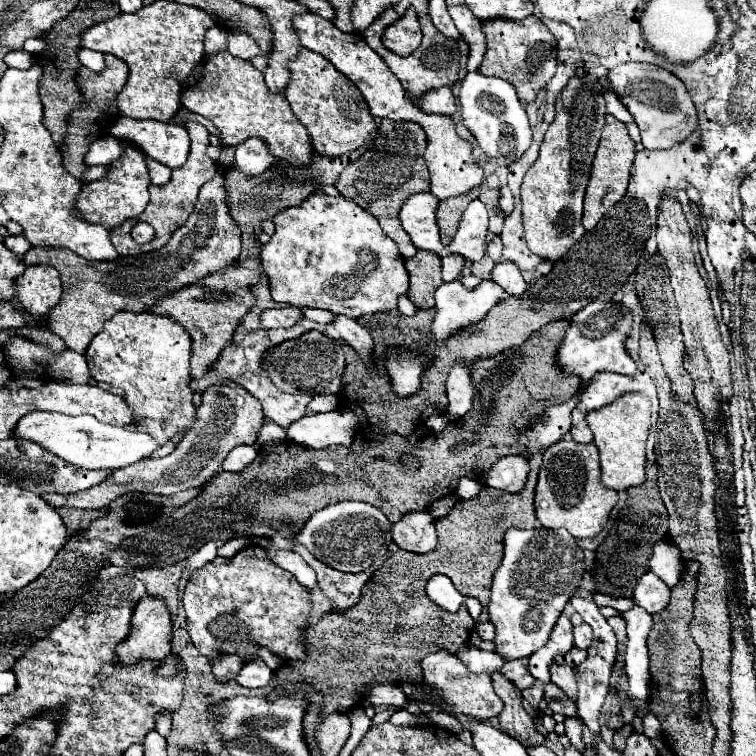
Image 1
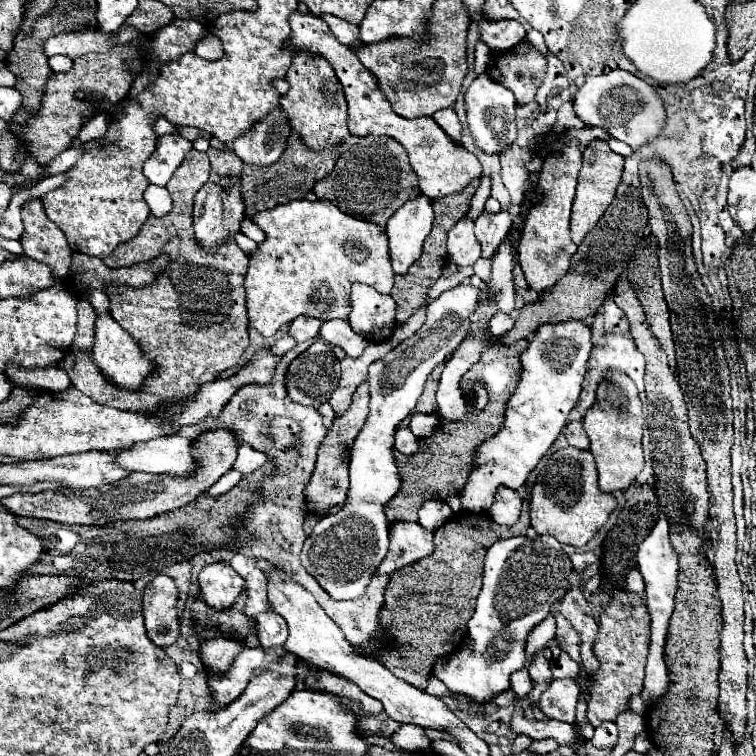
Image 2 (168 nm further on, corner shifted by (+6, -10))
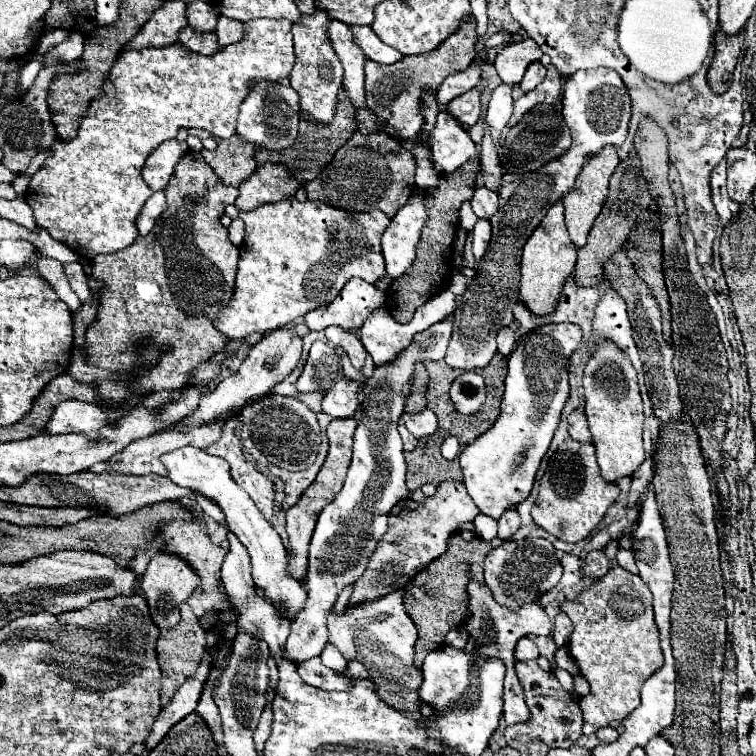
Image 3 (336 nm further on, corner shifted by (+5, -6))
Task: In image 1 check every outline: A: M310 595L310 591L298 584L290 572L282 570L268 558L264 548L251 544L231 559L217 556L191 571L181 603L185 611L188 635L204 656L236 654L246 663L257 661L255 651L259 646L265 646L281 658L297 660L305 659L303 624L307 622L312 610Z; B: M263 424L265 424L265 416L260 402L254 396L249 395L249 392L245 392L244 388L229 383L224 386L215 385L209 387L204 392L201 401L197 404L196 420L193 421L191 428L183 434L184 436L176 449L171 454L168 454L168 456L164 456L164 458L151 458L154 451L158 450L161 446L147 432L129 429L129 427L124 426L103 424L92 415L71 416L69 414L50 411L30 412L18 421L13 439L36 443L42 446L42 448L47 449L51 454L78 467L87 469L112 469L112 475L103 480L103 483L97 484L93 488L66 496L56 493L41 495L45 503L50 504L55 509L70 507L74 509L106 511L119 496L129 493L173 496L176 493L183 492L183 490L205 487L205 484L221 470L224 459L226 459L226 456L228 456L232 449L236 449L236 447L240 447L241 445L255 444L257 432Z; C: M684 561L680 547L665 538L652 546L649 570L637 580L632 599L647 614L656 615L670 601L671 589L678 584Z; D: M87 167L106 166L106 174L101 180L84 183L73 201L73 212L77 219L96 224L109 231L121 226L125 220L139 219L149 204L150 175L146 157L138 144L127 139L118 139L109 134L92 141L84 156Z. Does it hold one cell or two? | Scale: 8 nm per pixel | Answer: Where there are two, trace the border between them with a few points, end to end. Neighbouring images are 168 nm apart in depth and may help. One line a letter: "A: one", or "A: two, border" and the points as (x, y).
A: one
B: two, border (151, 458), (139, 459), (130, 465), (119, 467), (112, 471)
C: two, border (649, 570), (660, 579), (670, 589)
D: two, border (121, 139), (121, 152), (106, 166)

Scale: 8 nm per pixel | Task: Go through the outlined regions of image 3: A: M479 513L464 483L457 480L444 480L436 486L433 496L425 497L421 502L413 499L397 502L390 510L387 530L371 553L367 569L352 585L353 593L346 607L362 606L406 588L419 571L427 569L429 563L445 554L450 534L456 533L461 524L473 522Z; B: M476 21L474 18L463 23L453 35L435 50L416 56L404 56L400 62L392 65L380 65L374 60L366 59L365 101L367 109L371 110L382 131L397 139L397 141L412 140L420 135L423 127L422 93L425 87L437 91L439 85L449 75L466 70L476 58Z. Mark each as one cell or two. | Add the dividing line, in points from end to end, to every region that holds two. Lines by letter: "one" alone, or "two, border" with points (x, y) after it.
A: one
B: one

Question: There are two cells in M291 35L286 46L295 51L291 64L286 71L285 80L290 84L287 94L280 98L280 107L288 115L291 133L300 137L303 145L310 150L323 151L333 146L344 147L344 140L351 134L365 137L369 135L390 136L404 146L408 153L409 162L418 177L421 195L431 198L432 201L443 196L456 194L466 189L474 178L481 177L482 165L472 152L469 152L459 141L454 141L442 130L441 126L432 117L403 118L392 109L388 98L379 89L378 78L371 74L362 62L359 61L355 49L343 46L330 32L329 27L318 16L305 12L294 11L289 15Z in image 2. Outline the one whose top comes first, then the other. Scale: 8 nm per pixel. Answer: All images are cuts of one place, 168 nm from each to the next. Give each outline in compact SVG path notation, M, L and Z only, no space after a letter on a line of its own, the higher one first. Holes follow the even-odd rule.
M294 11L289 15L291 35L286 46L299 51L317 54L327 60L342 83L346 102L348 103L348 130L350 134L365 137L369 135L390 136L404 146L409 162L418 177L421 195L432 201L443 196L456 194L466 189L474 178L481 177L482 165L472 152L459 141L454 141L442 130L432 117L403 118L392 109L388 98L379 89L378 78L371 74L359 61L355 49L343 46L330 32L329 27L318 16Z
M299 51L292 57L285 80L290 88L287 94L281 96L280 107L288 115L291 133L300 137L303 145L309 146L310 150L344 147L344 140L351 136L348 130L348 103L342 83L329 62L317 54Z

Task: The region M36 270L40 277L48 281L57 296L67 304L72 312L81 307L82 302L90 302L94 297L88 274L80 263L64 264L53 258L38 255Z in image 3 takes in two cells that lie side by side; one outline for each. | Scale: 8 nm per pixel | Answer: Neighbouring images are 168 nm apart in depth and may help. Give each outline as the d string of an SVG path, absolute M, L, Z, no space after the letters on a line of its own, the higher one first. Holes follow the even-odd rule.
M38 255L36 270L39 271L40 277L48 281L60 300L65 302L72 312L75 312L81 307L81 302L77 294L71 290L63 266L63 263L58 260Z
M68 263L63 266L65 277L67 277L68 284L71 286L71 290L77 294L80 302L90 302L91 297L94 297L92 289L90 289L90 283L88 283L88 274L85 274L80 263Z

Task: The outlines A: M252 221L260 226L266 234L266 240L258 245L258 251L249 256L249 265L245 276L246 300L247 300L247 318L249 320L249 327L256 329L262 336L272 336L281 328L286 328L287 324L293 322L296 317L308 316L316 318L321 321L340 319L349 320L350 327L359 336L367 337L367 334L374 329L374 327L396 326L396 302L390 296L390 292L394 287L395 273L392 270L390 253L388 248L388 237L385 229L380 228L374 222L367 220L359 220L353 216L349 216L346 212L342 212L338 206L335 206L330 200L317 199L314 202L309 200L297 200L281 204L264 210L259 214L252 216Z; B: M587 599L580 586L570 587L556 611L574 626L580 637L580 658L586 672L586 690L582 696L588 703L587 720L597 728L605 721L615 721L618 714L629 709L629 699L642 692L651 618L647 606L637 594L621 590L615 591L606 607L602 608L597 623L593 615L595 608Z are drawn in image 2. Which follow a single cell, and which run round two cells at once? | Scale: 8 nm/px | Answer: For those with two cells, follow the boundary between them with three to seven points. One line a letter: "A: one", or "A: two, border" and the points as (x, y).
A: two, border (389, 295), (366, 283), (356, 282), (350, 290), (349, 319)
B: two, border (599, 623), (592, 649), (598, 661), (598, 671), (592, 677), (592, 688), (588, 703)

